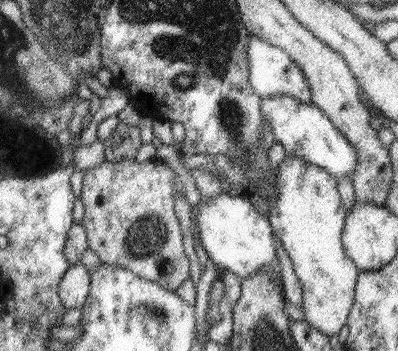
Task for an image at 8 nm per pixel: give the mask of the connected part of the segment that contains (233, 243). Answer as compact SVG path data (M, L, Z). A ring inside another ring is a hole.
M231 192L211 196L197 205L197 235L203 249L219 269L231 271L241 279L259 270L275 270L273 276L281 276L280 263L273 247L273 233L267 215L259 213L244 193ZM271 263L271 265L269 265Z

